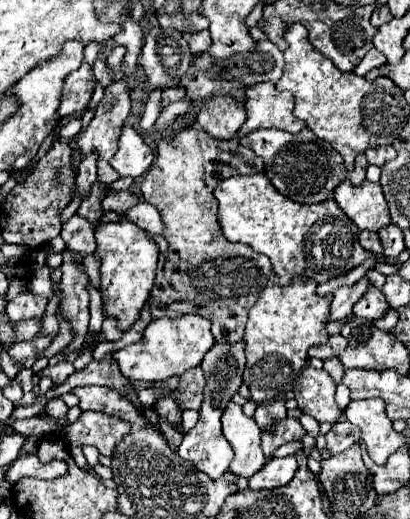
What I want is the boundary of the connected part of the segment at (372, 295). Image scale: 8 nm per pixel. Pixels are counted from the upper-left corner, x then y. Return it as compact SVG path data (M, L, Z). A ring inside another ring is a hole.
M369 286L367 292L363 294L363 298L353 306L353 314L359 318L369 318L369 320L377 320L385 314L385 310L389 308L383 292L375 286Z

